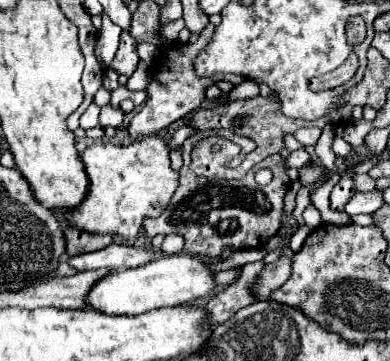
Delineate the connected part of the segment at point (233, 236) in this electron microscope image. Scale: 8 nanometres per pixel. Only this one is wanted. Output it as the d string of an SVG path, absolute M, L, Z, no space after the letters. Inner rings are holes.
M195 134L183 142L183 166L179 170L179 176L181 176L179 188L159 218L143 220L143 228L147 236L153 238L157 234L163 234L163 236L181 234L185 238L183 252L211 256L211 258L217 258L223 246L257 248L259 238L261 238L261 246L265 246L265 242L277 234L283 218L283 200L289 186L289 176L287 176L283 158L279 154L267 156L247 172L245 180L199 178L189 170L189 162L191 162L189 154L197 140L199 138ZM261 168L269 168L273 172L273 180L267 186L259 186L253 180L255 172Z

